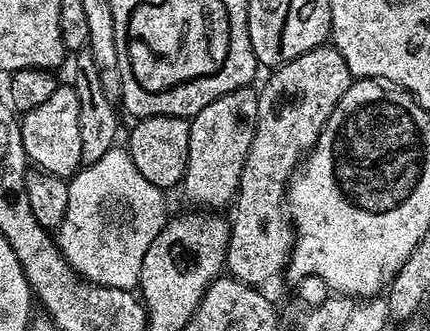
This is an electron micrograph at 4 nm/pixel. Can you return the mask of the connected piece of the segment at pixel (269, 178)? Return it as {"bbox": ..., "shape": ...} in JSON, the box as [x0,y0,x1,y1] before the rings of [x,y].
{"bbox":[225,45,351,285],"shape":[[[322,45],[314,49],[314,51],[303,53],[299,57],[295,57],[290,63],[284,63],[281,67],[276,68],[270,75],[273,76],[266,81],[265,88],[260,88],[257,97],[257,100],[259,101],[259,117],[257,118],[257,124],[255,125],[255,141],[251,141],[251,149],[247,149],[247,161],[243,165],[243,173],[241,174],[241,180],[237,186],[235,202],[231,207],[233,215],[231,214],[229,244],[227,245],[227,257],[225,258],[228,274],[241,283],[250,285],[265,285],[261,283],[267,282],[268,279],[275,278],[280,271],[282,274],[282,272],[286,270],[287,264],[293,253],[293,240],[295,238],[295,228],[287,214],[287,184],[289,180],[293,178],[295,172],[298,170],[299,164],[304,160],[306,154],[312,151],[313,147],[317,144],[317,138],[325,127],[327,117],[331,117],[331,113],[335,109],[339,97],[343,97],[343,93],[347,93],[347,89],[351,82],[351,76],[347,69],[347,61],[343,61],[343,57],[337,52],[336,47],[332,45]]]}

